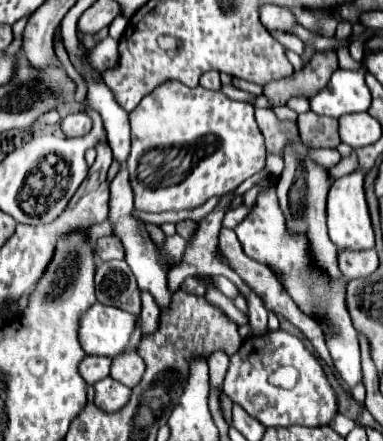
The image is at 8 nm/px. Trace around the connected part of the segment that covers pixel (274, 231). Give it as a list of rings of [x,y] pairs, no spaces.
[[[266,189],[256,205],[252,207],[252,213],[236,227],[238,241],[242,243],[242,249],[248,257],[254,261],[260,261],[272,269],[276,269],[284,289],[292,295],[296,305],[310,317],[322,317],[326,319],[330,333],[326,335],[326,345],[330,349],[332,361],[342,375],[342,379],[350,385],[356,387],[362,383],[362,365],[360,365],[360,347],[356,339],[356,331],[350,323],[350,315],[344,303],[344,285],[346,281],[340,279],[336,283],[330,283],[320,271],[312,267],[312,259],[306,247],[306,239],[292,237],[286,229],[284,215],[280,211],[278,199],[276,199],[276,189]]]

